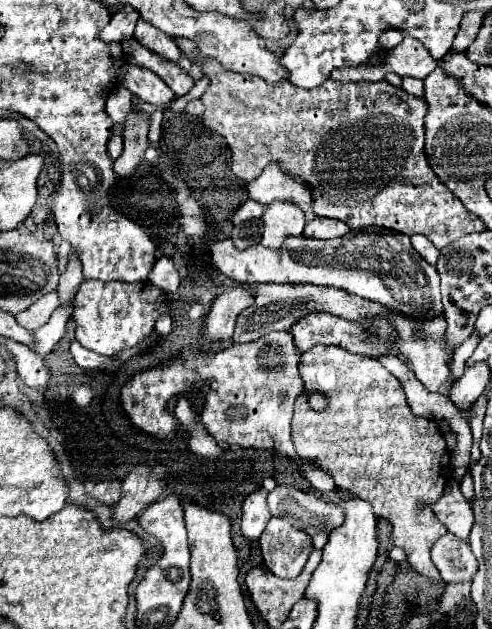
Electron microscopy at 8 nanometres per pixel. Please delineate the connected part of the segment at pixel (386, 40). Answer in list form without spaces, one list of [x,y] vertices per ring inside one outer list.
[[[397,28],[397,30],[385,30],[381,36],[379,36],[379,46],[387,46],[387,48],[393,48],[393,46],[397,46],[397,44],[401,44],[403,42],[403,38],[405,38],[405,34]]]

